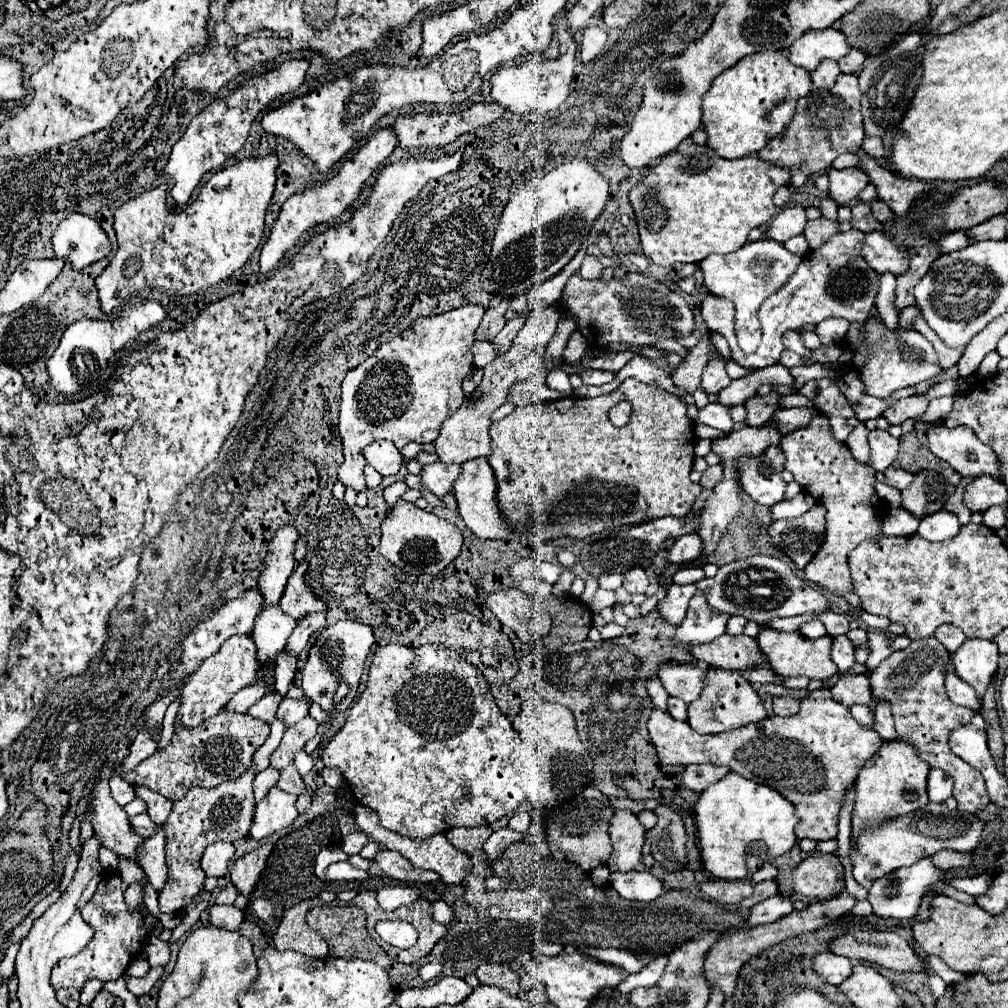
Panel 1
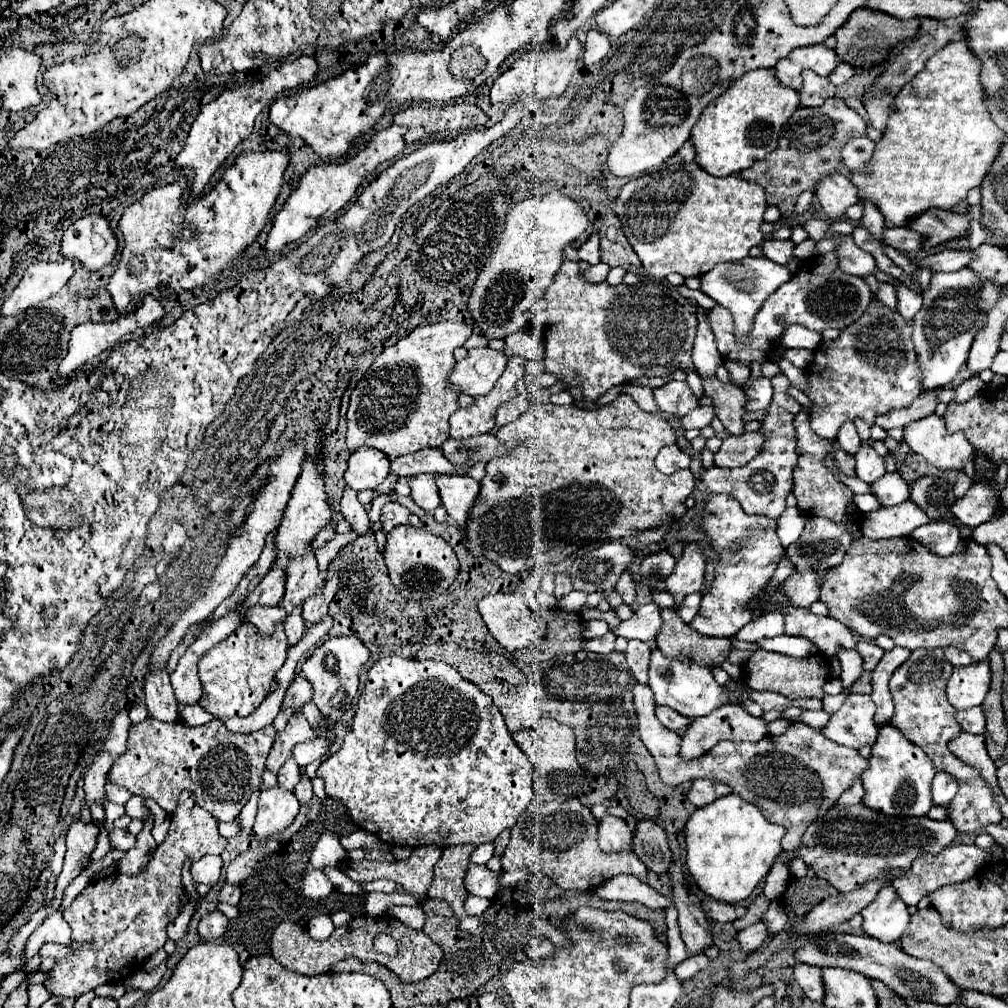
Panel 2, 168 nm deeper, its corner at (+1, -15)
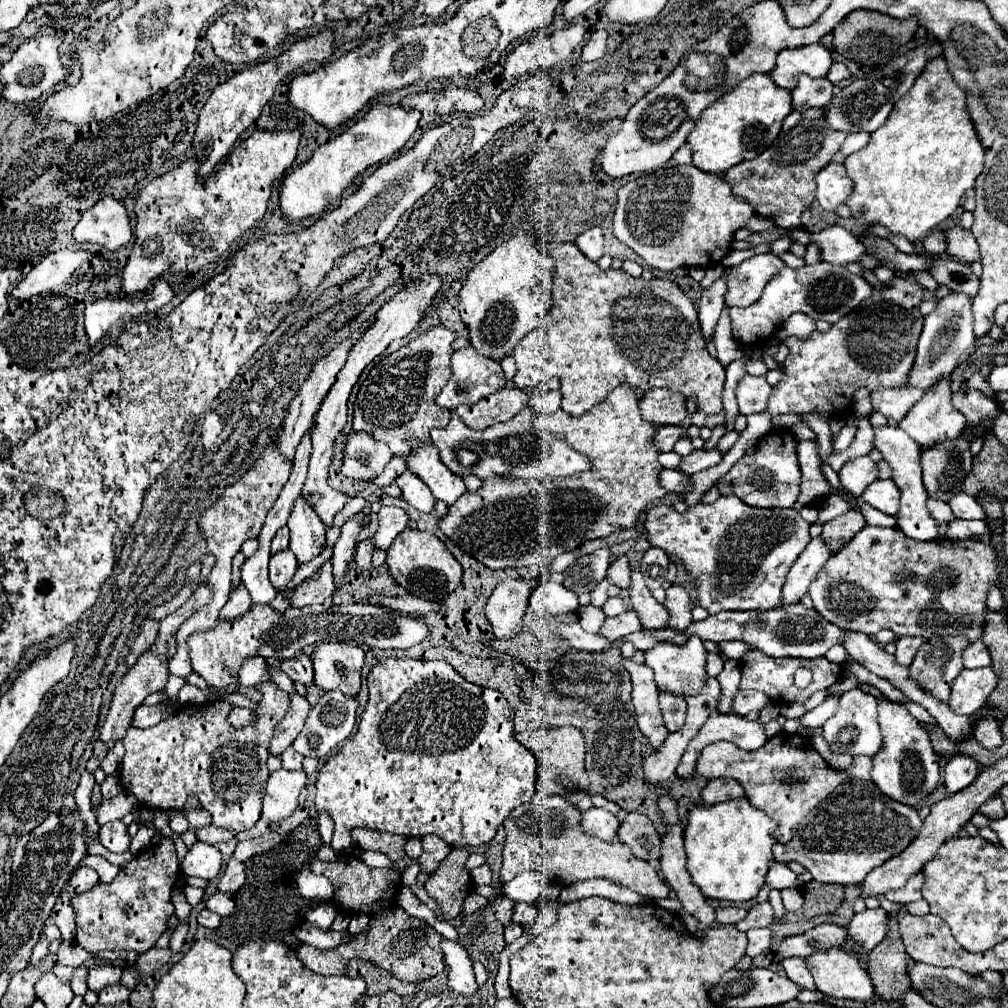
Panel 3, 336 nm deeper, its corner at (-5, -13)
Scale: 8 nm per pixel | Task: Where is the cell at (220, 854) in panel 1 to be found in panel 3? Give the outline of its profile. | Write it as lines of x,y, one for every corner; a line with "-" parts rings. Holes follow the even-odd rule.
198,841
186,855
182,863
182,873
188,877
200,879
214,879
220,875
222,869
222,853
208,843

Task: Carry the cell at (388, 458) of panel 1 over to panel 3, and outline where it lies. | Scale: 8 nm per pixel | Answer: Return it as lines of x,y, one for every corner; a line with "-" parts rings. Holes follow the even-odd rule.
352,433
346,443
342,473
356,481
370,483
384,471
390,459
392,451
386,443
376,441
366,433

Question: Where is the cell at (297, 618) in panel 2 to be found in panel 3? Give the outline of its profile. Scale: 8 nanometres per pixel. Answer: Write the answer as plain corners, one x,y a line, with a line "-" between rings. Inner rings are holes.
326,561
320,569
320,579
318,581
306,581
302,583
294,597
292,597
292,607
306,607
308,603
324,603
334,591
334,579
330,575
330,561

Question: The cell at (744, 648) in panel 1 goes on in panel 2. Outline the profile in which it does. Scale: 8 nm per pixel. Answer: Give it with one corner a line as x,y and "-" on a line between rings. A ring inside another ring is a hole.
660,609
660,615
664,619
664,627
660,629
660,635
656,635
658,649
668,655
676,657
680,653
692,657
698,663
704,663
708,667
720,665
728,659
730,639
712,639
704,635
696,635
676,613
676,609

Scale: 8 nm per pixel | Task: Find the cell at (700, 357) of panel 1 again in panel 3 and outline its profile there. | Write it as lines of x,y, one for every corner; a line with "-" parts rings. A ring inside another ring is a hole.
650,389
640,401
640,411
646,421
658,425
678,425
686,419
686,397
682,393
672,393
670,389

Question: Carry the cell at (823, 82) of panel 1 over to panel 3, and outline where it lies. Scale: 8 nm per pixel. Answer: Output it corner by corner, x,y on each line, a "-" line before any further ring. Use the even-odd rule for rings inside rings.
808,75
798,77
798,85
792,89
792,101
794,107
808,109
808,107
826,107
832,99
832,83
822,77
822,79
812,79

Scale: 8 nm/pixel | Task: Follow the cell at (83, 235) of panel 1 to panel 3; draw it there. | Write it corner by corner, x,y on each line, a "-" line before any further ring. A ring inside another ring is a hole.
112,197
100,199
74,227
74,239
76,243
94,243
108,251
126,245
132,239
132,233
122,201

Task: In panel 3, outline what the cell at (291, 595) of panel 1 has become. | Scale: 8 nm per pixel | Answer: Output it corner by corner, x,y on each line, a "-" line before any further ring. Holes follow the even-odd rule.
300,497
294,503
294,509
288,519
290,529
290,551
298,557
298,565
304,565
320,555
324,547
324,535
326,525
318,521
318,515
310,505
306,505
306,499

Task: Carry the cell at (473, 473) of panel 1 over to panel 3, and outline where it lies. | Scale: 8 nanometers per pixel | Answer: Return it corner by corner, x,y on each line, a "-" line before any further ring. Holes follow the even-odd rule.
412,441
412,453
406,457
408,467
414,475
418,475
434,493
438,501
444,501
448,507
456,503
460,495
466,493
464,479
450,473
446,465
442,465
438,451
430,447
418,445
418,441

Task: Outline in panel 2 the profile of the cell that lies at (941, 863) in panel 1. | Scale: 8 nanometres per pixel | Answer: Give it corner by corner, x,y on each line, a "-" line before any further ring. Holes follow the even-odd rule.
950,845
940,851
940,855
922,855
922,859
916,859
912,863
912,869
902,879
894,879
892,885
896,887
896,895
900,895
904,903
916,905
924,895
936,891
938,887
970,879
982,865
988,865
990,861
991,856
976,845

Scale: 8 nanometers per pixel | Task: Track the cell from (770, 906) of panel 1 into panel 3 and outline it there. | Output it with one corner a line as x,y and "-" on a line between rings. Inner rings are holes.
750,929
750,931
746,931
746,935
748,935
746,955
756,957
764,949
768,949
768,945
770,945
770,929

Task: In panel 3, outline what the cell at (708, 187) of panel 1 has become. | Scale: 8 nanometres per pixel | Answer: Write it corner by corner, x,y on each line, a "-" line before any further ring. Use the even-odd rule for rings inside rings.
676,165
650,175
628,181
618,191
614,211
614,235
634,249
652,269
674,271
676,267
704,267
704,257
710,265
718,265
732,247
734,233
754,217
754,207
740,195
732,193
732,185
720,175
700,171
694,165

